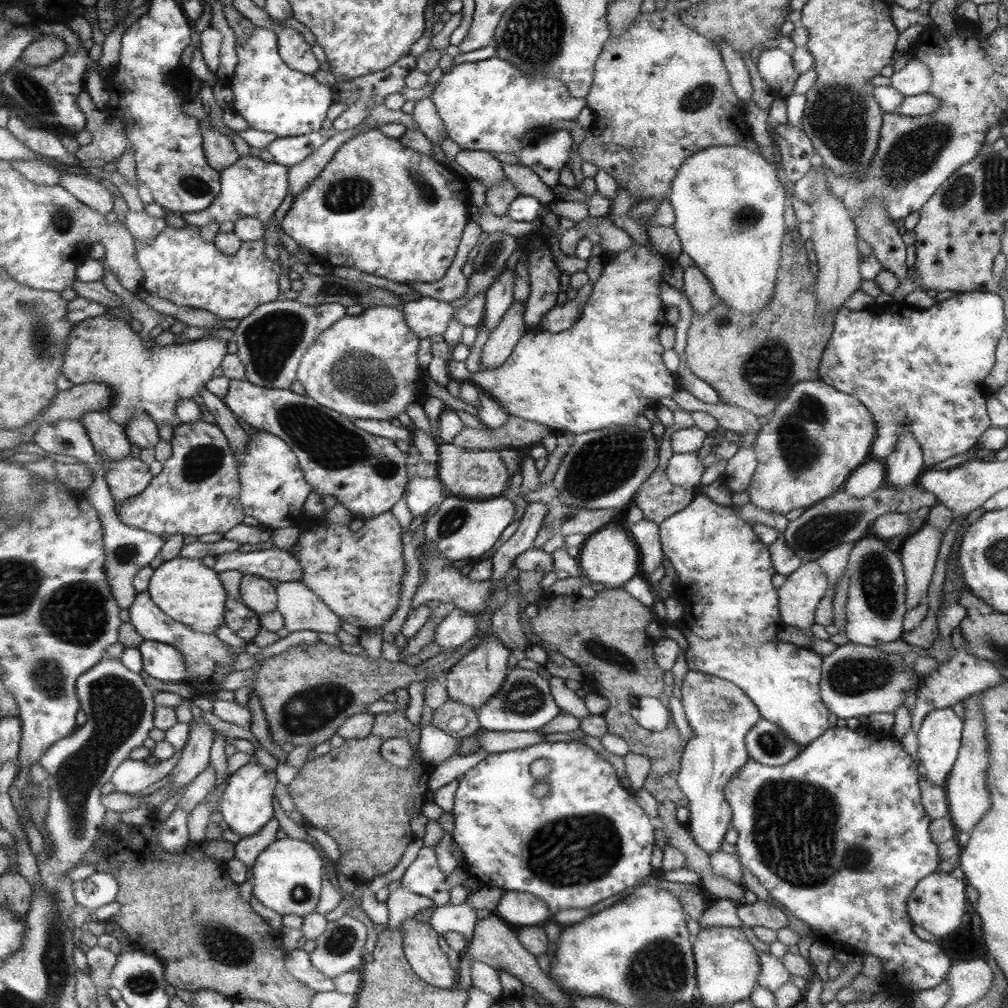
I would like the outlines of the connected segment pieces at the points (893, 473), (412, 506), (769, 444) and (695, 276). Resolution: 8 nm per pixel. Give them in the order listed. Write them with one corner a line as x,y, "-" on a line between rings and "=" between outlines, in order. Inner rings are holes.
903,425
902,436
895,445
894,452
883,461
885,478
883,484
893,489
905,489
916,485
915,478
922,472
924,464
921,458
919,443
915,441
913,433
=
415,474
406,482
405,500
409,513
415,519
416,516
425,515
425,512
438,502
442,502
440,495
442,484
437,476
432,478
422,478
=
820,379
794,384
787,397
779,401
778,408
767,416
767,423
762,425
761,432
754,442
759,465
747,490
748,502
757,510
777,516
785,515
795,508
805,509
824,501
826,497
837,493
847,477
865,460
869,444
874,440
876,433
873,415
854,395
845,394
=
691,265
682,272
683,294
686,296
691,312
703,313
710,312
714,306
714,289
710,285
710,279
702,273
695,265

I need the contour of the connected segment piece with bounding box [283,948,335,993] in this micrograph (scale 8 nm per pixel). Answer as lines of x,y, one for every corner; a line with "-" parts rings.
302,948
288,951
285,958
283,958
283,967
295,980
299,980
301,984
309,986
315,993
335,990
335,984
333,984
332,980
321,975
311,965
308,953
308,950
303,950

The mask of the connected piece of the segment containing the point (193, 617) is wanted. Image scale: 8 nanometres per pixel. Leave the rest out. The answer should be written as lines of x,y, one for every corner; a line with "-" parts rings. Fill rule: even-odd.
176,557
155,568
146,592
155,606
177,624
202,634
214,634
221,623
225,622
226,613
226,590
218,576
216,571
199,559

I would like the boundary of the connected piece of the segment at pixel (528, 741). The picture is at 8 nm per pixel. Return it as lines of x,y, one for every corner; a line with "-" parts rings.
482,731
477,736
478,748
488,754
507,752
508,750
522,749
544,740
545,735
531,732
491,732

